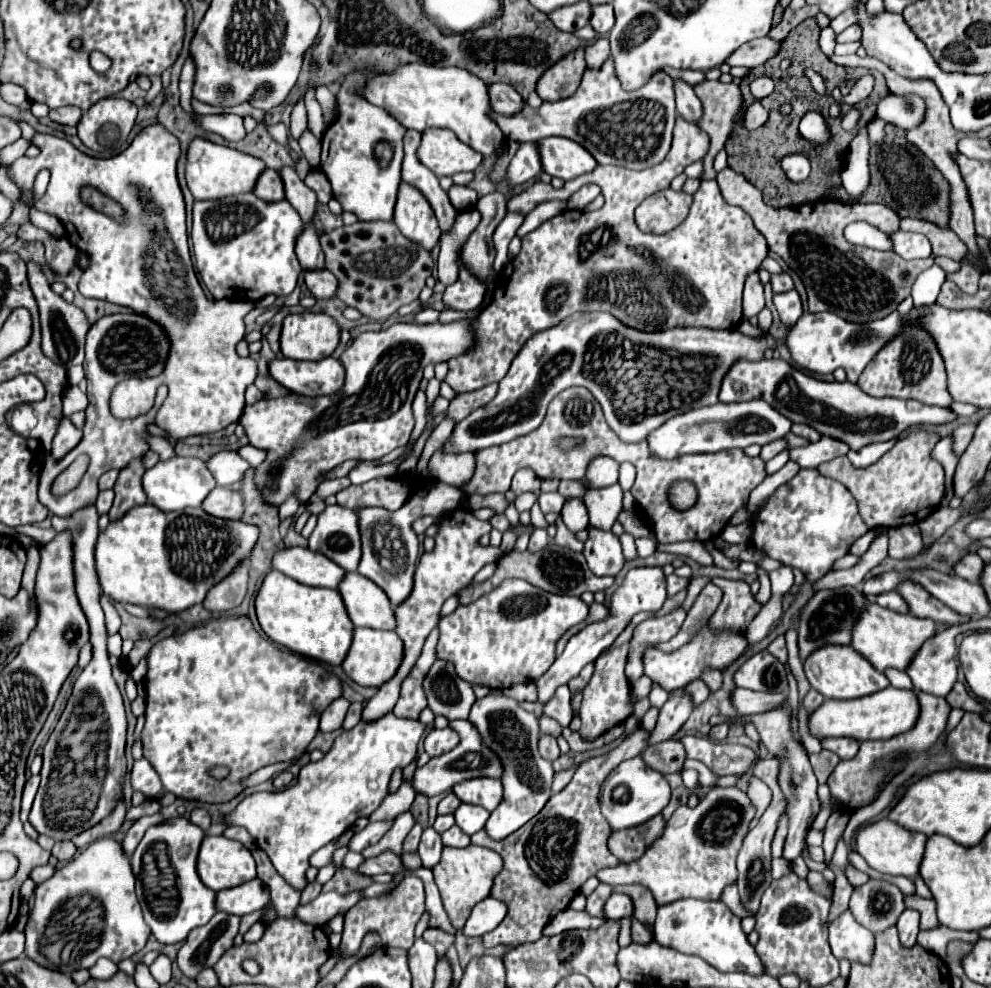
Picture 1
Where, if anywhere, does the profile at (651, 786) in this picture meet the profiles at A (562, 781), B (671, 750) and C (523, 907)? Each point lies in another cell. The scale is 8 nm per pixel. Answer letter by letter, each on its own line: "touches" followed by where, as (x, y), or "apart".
A: apart
B: touches (651, 767)
C: touches (601, 786)

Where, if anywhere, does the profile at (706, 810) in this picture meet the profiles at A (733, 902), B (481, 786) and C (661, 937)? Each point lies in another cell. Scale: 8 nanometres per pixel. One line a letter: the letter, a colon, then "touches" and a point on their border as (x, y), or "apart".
A: touches (724, 890)
B: apart
C: touches (689, 897)

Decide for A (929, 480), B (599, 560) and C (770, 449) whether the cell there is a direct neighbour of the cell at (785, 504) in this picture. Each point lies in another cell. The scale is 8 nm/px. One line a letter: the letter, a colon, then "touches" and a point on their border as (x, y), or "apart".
A: touches (849, 491)
B: apart
C: apart

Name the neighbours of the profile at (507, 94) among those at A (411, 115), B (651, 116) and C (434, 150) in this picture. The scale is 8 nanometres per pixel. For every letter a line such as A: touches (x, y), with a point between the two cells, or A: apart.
A: touches (488, 97)
B: touches (507, 114)
C: apart

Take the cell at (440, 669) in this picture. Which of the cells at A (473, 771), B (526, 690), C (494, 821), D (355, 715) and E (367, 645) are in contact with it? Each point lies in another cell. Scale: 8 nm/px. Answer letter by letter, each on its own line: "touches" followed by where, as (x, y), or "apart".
A: touches (458, 719)
B: apart
C: touches (471, 708)
D: apart
E: apart

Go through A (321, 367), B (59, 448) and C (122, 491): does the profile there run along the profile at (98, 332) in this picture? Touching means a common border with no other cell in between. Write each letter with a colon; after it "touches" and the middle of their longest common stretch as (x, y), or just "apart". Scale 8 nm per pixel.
A: apart
B: touches (69, 452)
C: touches (130, 461)

